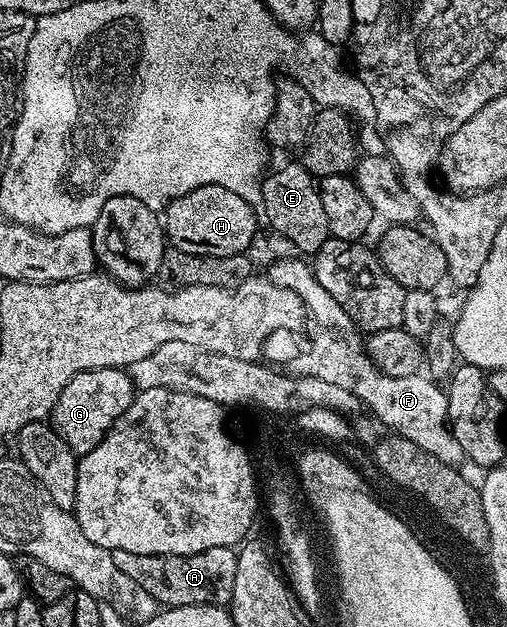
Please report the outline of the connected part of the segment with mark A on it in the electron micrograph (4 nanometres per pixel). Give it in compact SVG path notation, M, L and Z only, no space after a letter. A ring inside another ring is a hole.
M208 547L208 551L200 551L196 555L132 555L132 551L120 551L111 549L112 563L128 579L140 583L152 599L156 599L159 606L173 607L175 605L220 605L229 606L232 599L232 591L236 587L236 563L238 562L237 552L231 547Z

